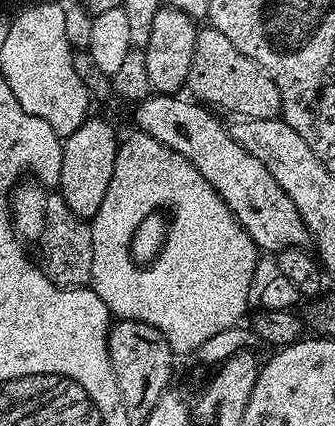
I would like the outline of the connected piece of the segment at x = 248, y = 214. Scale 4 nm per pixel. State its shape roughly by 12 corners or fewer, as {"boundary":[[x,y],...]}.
{"boundary":[[170,93],[134,128],[215,188],[256,249],[309,234],[277,179],[208,106]]}

